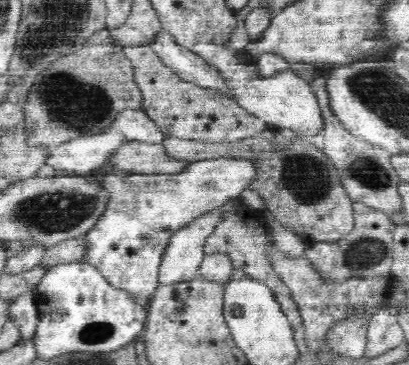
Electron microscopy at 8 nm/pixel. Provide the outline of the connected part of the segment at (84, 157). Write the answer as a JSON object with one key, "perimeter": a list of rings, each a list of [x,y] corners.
{"perimeter":[[[137,106],[137,108],[123,108],[121,112],[117,112],[113,122],[109,126],[105,126],[101,132],[81,135],[54,146],[51,150],[52,156],[49,156],[47,165],[53,167],[53,169],[64,170],[70,175],[88,175],[91,170],[109,163],[113,156],[117,154],[117,150],[125,148],[127,143],[131,141],[157,145],[165,137],[157,123],[141,106]]]}

